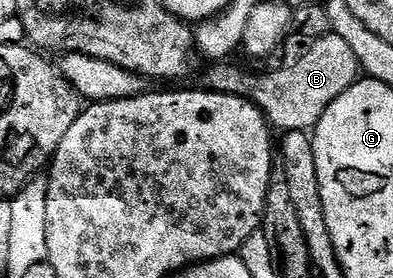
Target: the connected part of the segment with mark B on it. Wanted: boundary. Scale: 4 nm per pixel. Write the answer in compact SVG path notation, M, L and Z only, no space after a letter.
M333 33L320 37L315 43L310 44L291 63L294 63L291 67L278 67L275 71L264 72L263 75L253 75L252 72L237 67L234 61L215 62L206 67L208 69L205 86L209 90L219 91L225 95L239 95L241 99L249 99L251 103L255 103L262 110L266 122L270 124L271 128L278 130L279 127L279 132L309 132L320 121L320 117L324 117L324 109L328 109L328 105L332 105L332 101L336 101L336 97L340 97L340 93L344 93L353 83L358 82L360 68L356 61L356 53L352 53L348 41L344 41L344 37Z

